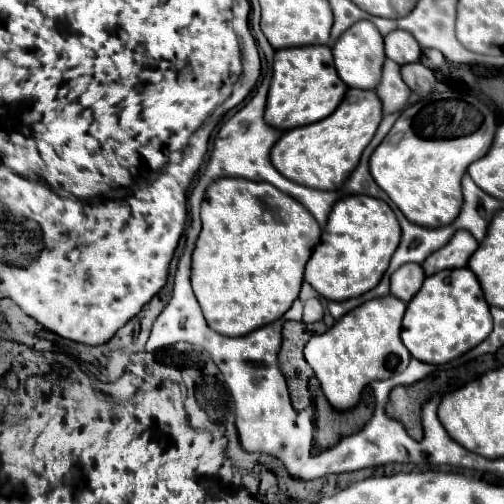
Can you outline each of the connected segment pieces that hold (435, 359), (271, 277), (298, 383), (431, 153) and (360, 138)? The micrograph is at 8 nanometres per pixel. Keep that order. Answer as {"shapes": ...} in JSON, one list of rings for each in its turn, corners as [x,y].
{"shapes":[[[[469,267],[439,271],[425,277],[419,293],[407,303],[401,339],[409,353],[423,363],[447,363],[477,347],[493,329],[489,305]]],[[[223,177],[209,185],[201,203],[201,221],[203,229],[193,253],[191,283],[209,327],[227,337],[241,337],[281,319],[297,299],[305,263],[321,239],[321,227],[315,217],[271,183]]],[[[287,321],[283,325],[283,345],[279,351],[279,365],[287,379],[287,387],[291,393],[291,403],[297,411],[303,411],[311,405],[307,383],[313,377],[313,371],[309,369],[303,347],[315,333],[325,333],[327,325],[323,321],[319,323],[303,323],[303,321]]],[[[471,95],[421,99],[401,113],[389,135],[373,151],[371,175],[411,223],[449,225],[461,209],[461,177],[473,161],[489,151],[495,129],[493,113]]],[[[349,89],[343,103],[329,117],[305,127],[285,131],[271,149],[271,163],[283,177],[299,185],[327,191],[339,189],[351,171],[359,165],[359,157],[371,143],[381,119],[383,105],[379,103],[375,91]]]]}

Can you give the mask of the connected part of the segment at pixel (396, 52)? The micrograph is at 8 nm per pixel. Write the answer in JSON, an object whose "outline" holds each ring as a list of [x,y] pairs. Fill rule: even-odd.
{"outline":[[[391,31],[385,37],[385,53],[399,65],[415,63],[421,57],[421,47],[409,31]]]}

